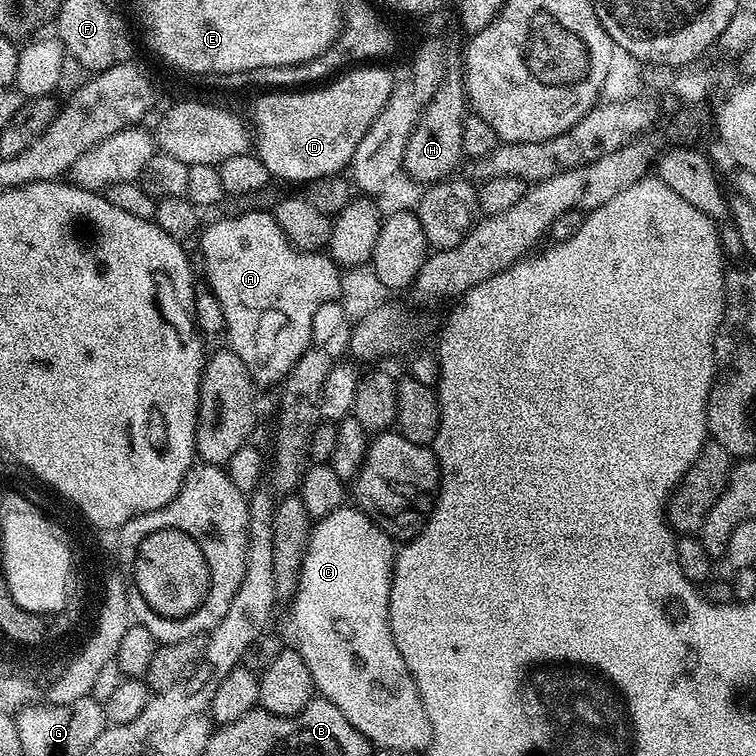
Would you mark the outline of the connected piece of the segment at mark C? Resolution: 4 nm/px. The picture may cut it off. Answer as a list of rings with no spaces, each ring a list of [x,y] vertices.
[[[351,507],[339,508],[334,514],[330,514],[324,520],[319,521],[312,529],[312,536],[308,539],[308,549],[304,555],[304,565],[300,571],[300,585],[294,597],[297,640],[295,643],[298,645],[298,651],[302,654],[306,666],[310,666],[315,691],[323,699],[329,700],[334,706],[338,706],[338,710],[342,710],[342,714],[346,714],[346,718],[354,726],[354,730],[361,732],[373,746],[377,749],[393,748],[394,750],[402,750],[406,754],[420,752],[423,748],[425,751],[432,742],[432,723],[424,709],[416,679],[412,677],[412,671],[408,669],[408,663],[402,658],[402,654],[394,642],[392,623],[388,621],[388,603],[390,602],[392,568],[394,565],[394,541],[377,524],[374,524],[369,516],[364,515],[355,507],[352,507],[353,509]]]

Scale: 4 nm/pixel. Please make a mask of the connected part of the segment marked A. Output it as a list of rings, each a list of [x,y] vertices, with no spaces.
[[[244,212],[229,220],[220,220],[208,229],[203,229],[199,237],[200,248],[204,251],[204,268],[212,283],[212,292],[224,311],[224,324],[228,327],[231,351],[246,362],[257,385],[279,385],[288,379],[292,368],[302,358],[305,351],[313,346],[312,328],[317,327],[315,314],[324,303],[341,299],[341,269],[331,255],[323,251],[304,252],[288,240],[280,229],[275,215],[268,212]]]

